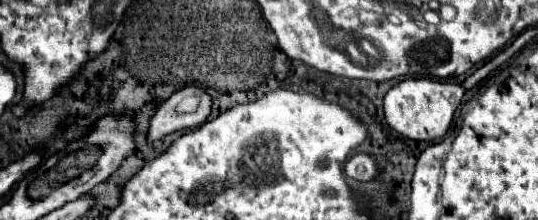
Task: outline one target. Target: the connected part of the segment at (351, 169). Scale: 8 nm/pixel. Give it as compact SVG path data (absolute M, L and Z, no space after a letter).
M361 153L361 155L353 155L347 161L347 175L359 183L369 183L379 175L379 167L377 167L377 159L369 153Z

